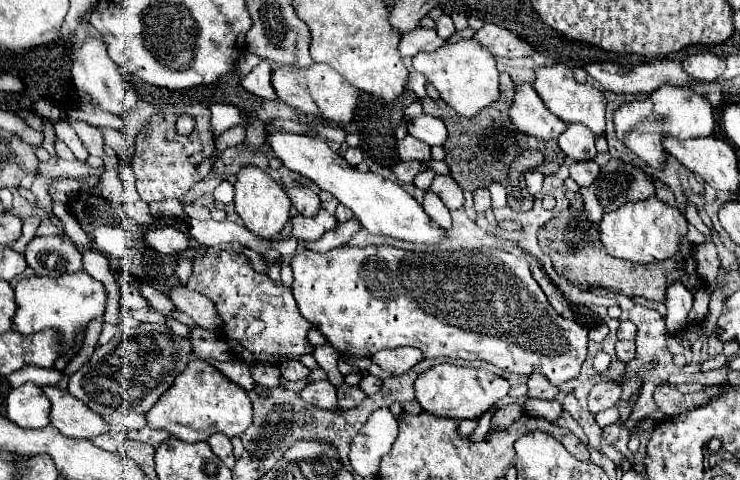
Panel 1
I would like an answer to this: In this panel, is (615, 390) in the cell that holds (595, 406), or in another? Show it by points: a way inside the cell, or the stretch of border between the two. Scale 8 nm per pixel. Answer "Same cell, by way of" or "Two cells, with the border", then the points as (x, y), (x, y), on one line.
Same cell, by way of (605, 399)

